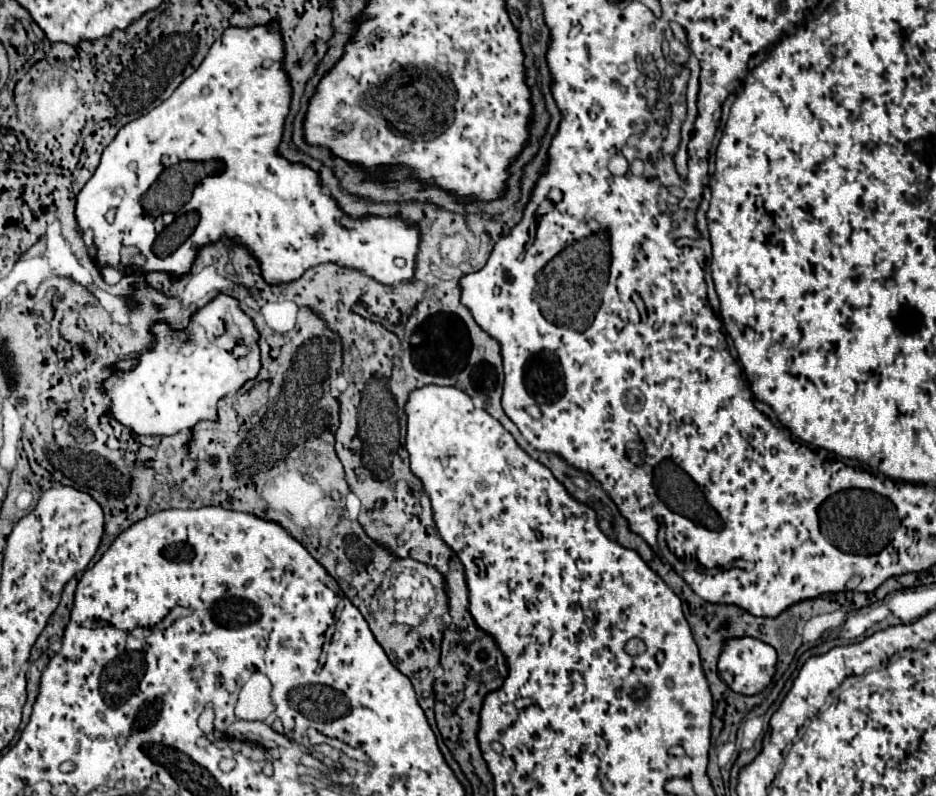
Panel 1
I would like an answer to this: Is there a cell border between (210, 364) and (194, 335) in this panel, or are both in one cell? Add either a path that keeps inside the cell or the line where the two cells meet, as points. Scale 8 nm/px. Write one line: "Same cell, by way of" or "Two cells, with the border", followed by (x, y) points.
Same cell, by way of (208, 367)

